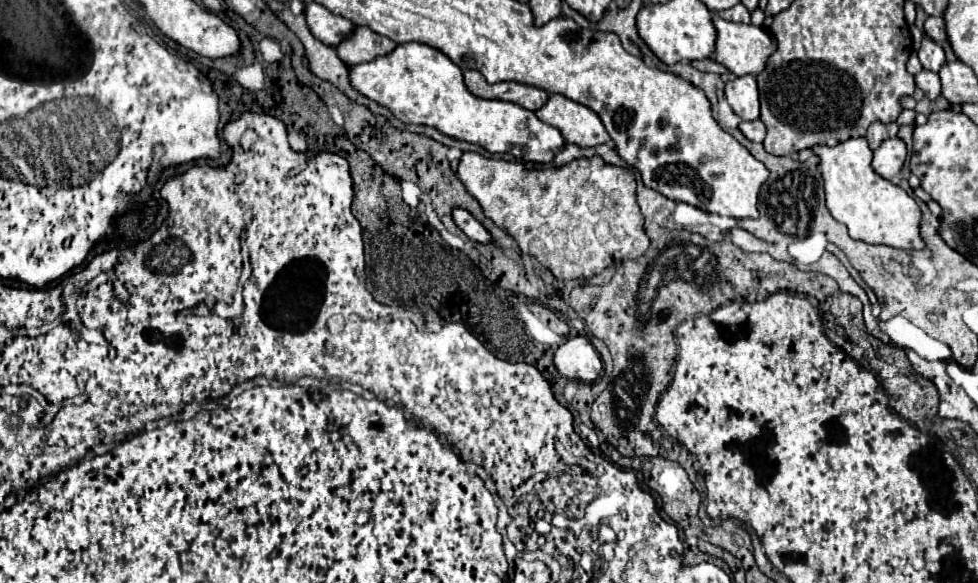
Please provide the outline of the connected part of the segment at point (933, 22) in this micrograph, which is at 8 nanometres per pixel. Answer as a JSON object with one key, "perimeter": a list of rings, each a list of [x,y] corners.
{"perimeter":[[[929,17],[925,21],[925,33],[935,41],[935,43],[943,43],[947,39],[945,33],[945,21],[941,17]]]}

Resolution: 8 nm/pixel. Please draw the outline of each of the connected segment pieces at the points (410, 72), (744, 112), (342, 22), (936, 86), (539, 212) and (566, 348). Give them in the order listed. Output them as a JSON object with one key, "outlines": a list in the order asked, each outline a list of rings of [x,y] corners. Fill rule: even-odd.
{"outlines":[[[[403,43],[385,57],[351,67],[351,85],[387,107],[403,123],[435,127],[447,137],[481,145],[489,153],[511,153],[519,161],[551,163],[565,145],[563,135],[539,121],[533,111],[509,101],[475,97],[465,87],[461,69],[429,45]]],[[[743,75],[725,85],[725,97],[743,121],[759,119],[759,91],[755,75]]],[[[307,3],[305,17],[307,17],[307,25],[311,33],[325,45],[337,47],[337,43],[341,43],[345,35],[353,35],[355,25],[349,19],[333,15],[327,7],[319,3]]],[[[921,71],[919,75],[915,75],[915,83],[917,87],[923,89],[923,93],[933,101],[941,95],[941,81],[939,81],[939,75],[933,73],[933,71]]],[[[465,151],[461,155],[461,161],[459,161],[459,169],[457,169],[457,175],[459,179],[463,181],[465,189],[481,203],[483,207],[483,213],[501,229],[505,229],[515,241],[517,245],[521,247],[523,253],[529,253],[533,255],[543,267],[547,267],[557,279],[579,279],[579,277],[593,277],[597,273],[601,273],[607,265],[611,265],[615,259],[637,259],[641,257],[647,247],[649,247],[649,239],[643,231],[643,215],[639,211],[639,205],[635,201],[635,175],[631,169],[627,167],[615,167],[615,165],[607,165],[601,157],[591,157],[589,161],[587,159],[575,159],[563,167],[553,167],[553,169],[525,169],[523,163],[507,163],[507,161],[501,161],[501,159],[485,159],[483,155],[475,153],[475,151]]],[[[581,335],[563,343],[555,351],[553,361],[561,377],[579,379],[583,383],[593,383],[603,371],[603,361],[597,349]]]]}

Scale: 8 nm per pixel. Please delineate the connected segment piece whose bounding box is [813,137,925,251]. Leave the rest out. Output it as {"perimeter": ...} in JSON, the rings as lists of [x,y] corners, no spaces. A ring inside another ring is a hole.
{"perimeter":[[[847,139],[835,147],[813,147],[821,159],[821,175],[827,193],[827,207],[831,215],[847,225],[853,239],[865,243],[883,243],[895,249],[925,249],[921,235],[921,209],[917,201],[899,185],[883,179],[871,167],[873,151],[867,147],[867,139]]]}

